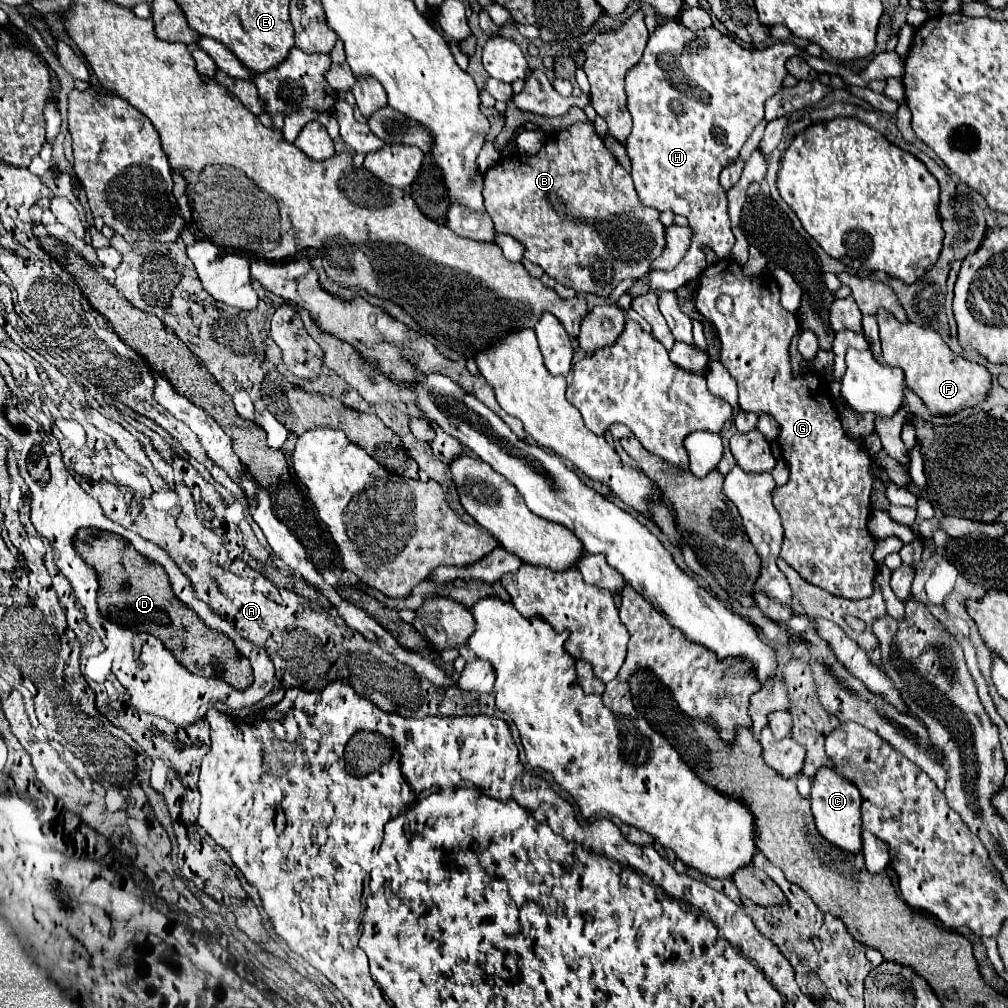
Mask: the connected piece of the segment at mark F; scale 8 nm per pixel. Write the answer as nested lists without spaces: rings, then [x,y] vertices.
[[[880,310],[876,314],[880,326],[880,344],[882,344],[882,360],[888,366],[898,366],[904,370],[906,384],[912,388],[934,414],[956,414],[964,408],[974,408],[992,388],[990,372],[970,360],[962,360],[954,354],[942,336],[924,326],[916,326],[914,322],[898,322],[888,310]]]

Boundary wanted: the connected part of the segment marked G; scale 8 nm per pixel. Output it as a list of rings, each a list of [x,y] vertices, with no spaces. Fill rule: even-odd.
[[[720,260],[714,266],[708,266],[700,278],[700,288],[694,300],[698,312],[716,326],[720,344],[722,344],[722,366],[730,372],[730,376],[738,382],[738,406],[744,412],[754,414],[770,414],[778,426],[778,444],[782,448],[782,456],[790,466],[790,480],[772,490],[772,500],[776,510],[782,516],[784,524],[784,542],[780,556],[808,582],[836,594],[842,598],[868,598],[874,590],[874,578],[878,572],[878,564],[874,560],[876,540],[872,538],[866,522],[870,516],[870,494],[874,486],[874,478],[870,474],[872,456],[866,450],[862,440],[850,438],[842,424],[834,402],[828,398],[830,390],[826,380],[816,372],[806,372],[802,376],[794,376],[790,366],[790,342],[798,332],[798,318],[782,308],[780,290],[776,280],[770,274],[748,278],[742,274],[742,266],[736,260]],[[720,294],[730,294],[734,300],[732,316],[722,316],[714,302]]]

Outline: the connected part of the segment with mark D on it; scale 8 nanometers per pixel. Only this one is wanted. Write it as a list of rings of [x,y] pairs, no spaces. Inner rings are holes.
[[[80,528],[74,536],[74,548],[82,560],[96,570],[100,584],[96,602],[104,618],[122,628],[156,636],[174,658],[196,676],[222,678],[236,690],[246,690],[252,684],[254,678],[248,660],[238,654],[228,636],[204,626],[196,614],[172,594],[168,574],[160,564],[146,560],[124,538],[94,528]]]

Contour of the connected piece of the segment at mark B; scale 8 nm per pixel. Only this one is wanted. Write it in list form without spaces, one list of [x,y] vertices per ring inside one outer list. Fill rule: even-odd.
[[[578,122],[578,124],[574,124],[574,126],[570,126],[570,128],[562,130],[562,132],[556,132],[552,136],[548,136],[548,140],[544,142],[542,150],[536,156],[516,154],[514,158],[502,160],[496,166],[492,166],[484,174],[484,200],[486,200],[486,210],[488,210],[488,214],[490,214],[492,222],[494,222],[494,228],[498,232],[504,232],[504,234],[510,234],[510,236],[518,238],[526,246],[526,254],[524,254],[526,260],[538,264],[558,284],[568,286],[568,288],[574,288],[578,294],[596,294],[596,296],[608,298],[612,294],[612,288],[616,288],[616,284],[620,284],[620,280],[626,280],[626,278],[638,280],[638,278],[642,278],[648,272],[652,260],[656,260],[662,254],[664,244],[666,244],[664,242],[664,226],[660,222],[660,212],[656,208],[644,206],[638,200],[630,172],[626,172],[620,166],[620,162],[614,158],[614,154],[604,146],[604,140],[598,134],[594,134],[594,128],[590,124],[584,124],[584,122]]]

